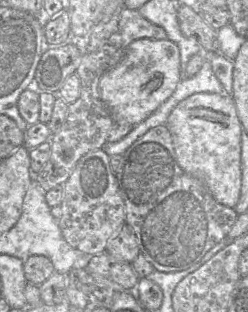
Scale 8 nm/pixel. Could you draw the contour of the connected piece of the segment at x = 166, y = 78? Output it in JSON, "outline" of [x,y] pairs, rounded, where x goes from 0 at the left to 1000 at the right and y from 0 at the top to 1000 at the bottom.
{"outline":[[[573,122],[536,131],[488,196],[407,244],[399,301],[460,391],[548,404],[694,304],[738,247],[706,138],[677,125]]]}

